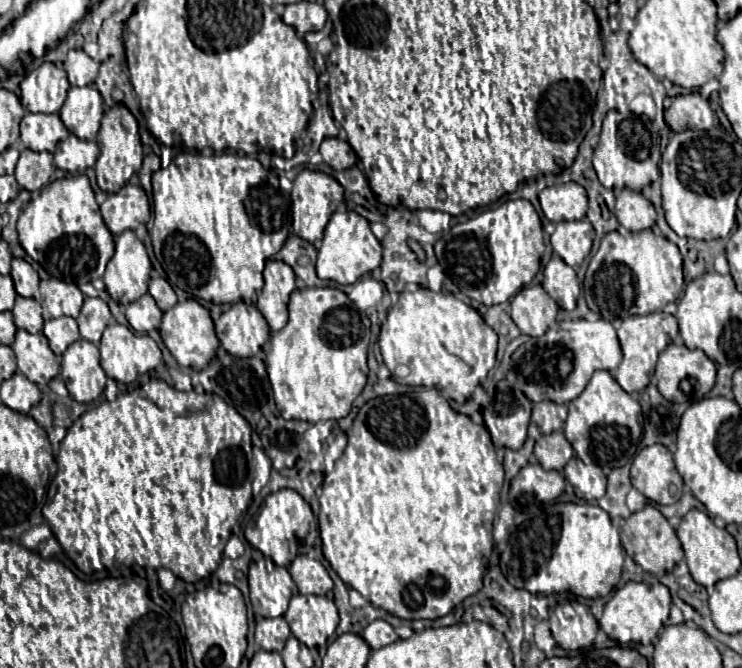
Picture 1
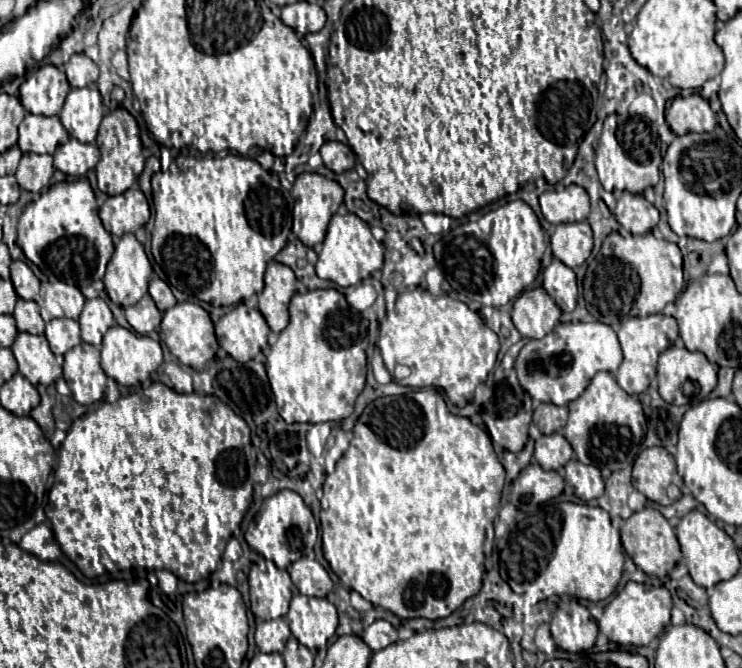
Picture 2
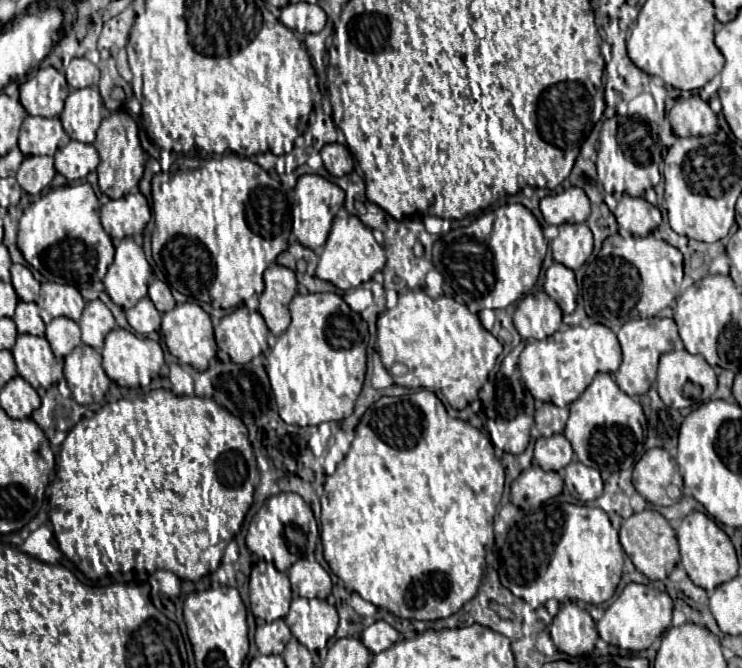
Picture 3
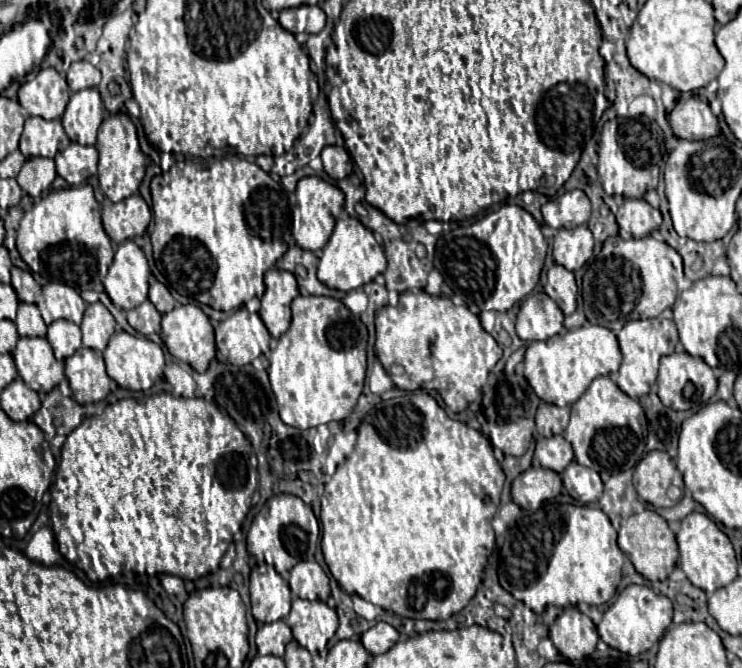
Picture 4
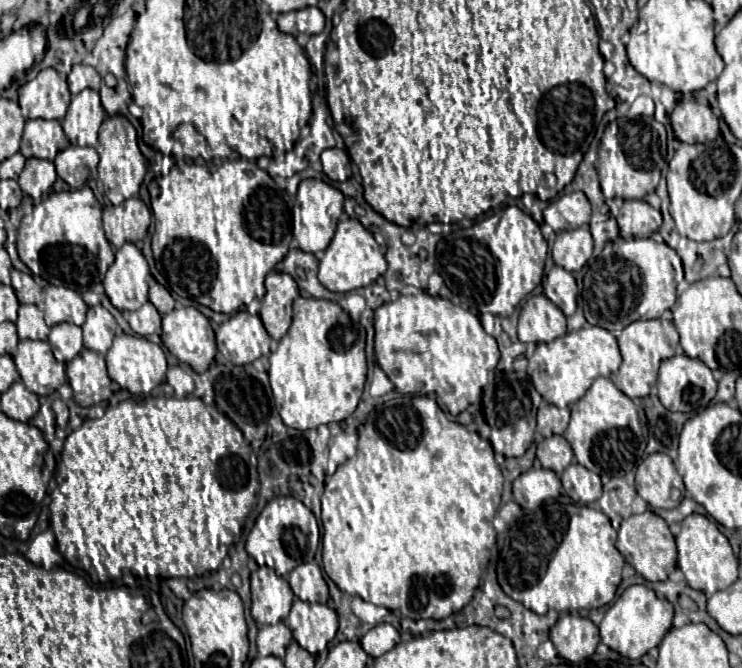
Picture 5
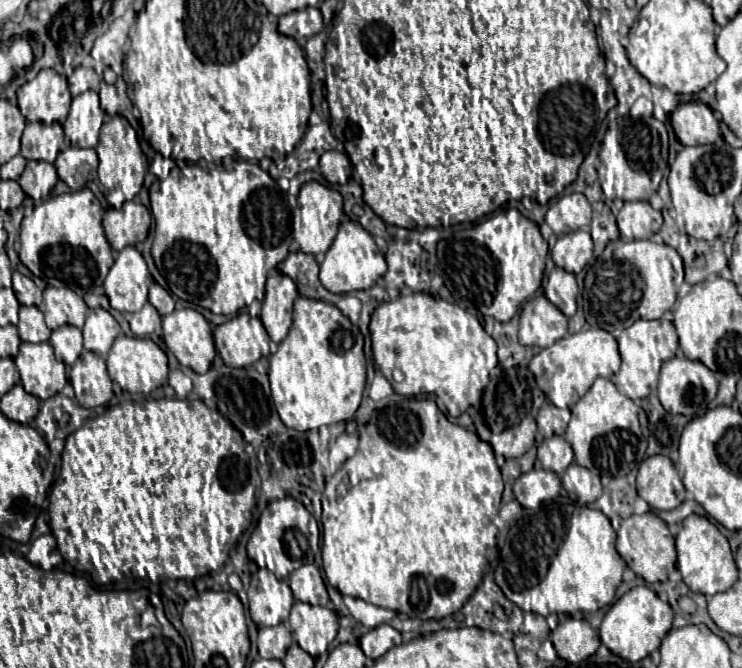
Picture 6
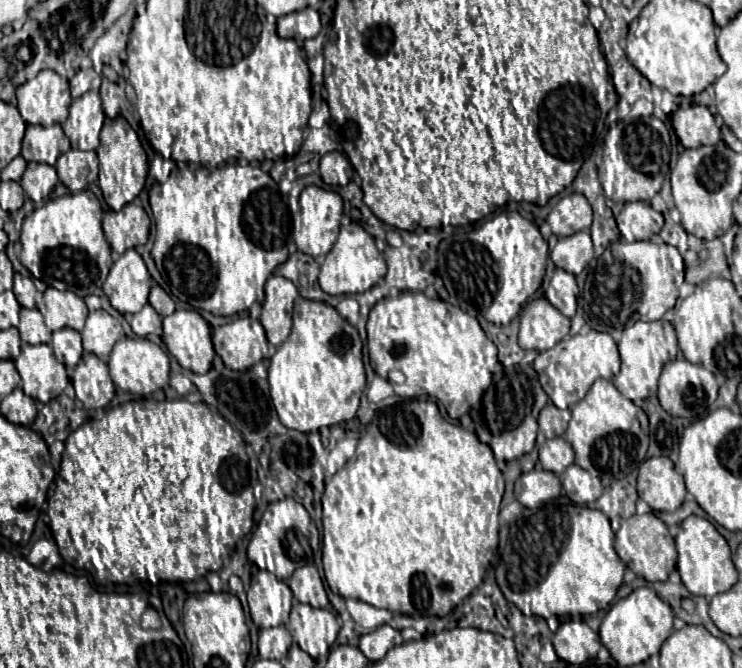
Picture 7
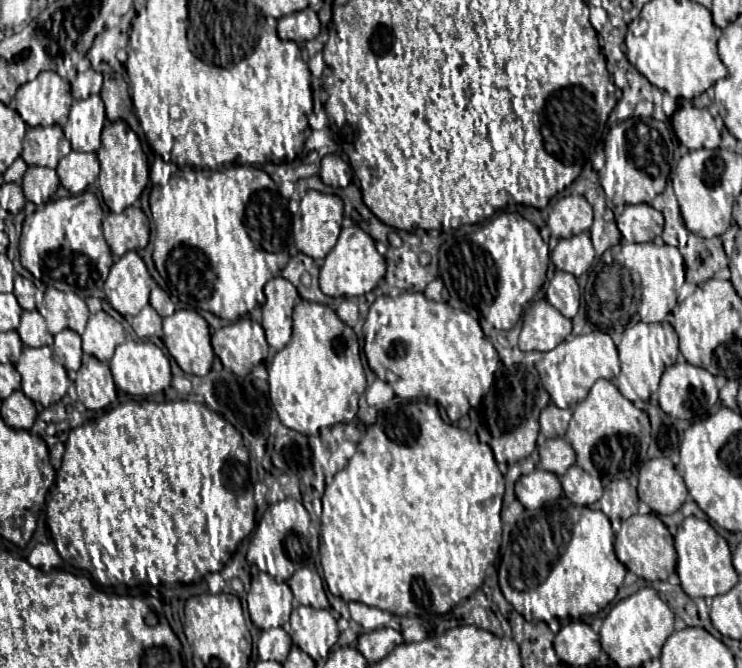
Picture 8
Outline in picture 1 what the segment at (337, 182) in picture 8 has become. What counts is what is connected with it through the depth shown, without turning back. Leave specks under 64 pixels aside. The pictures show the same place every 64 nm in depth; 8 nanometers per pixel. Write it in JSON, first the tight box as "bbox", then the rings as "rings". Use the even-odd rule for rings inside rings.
{"bbox":[320,138,356,170],"rings":[[[326,138],[320,146],[320,154],[334,170],[346,170],[356,164],[356,152],[352,152],[352,146],[340,138]]]}

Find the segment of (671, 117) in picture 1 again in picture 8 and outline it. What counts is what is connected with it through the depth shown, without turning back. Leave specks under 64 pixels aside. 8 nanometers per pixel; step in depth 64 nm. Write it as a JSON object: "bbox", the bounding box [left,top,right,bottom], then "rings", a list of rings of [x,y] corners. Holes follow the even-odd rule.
{"bbox":[672,106,720,150],"rings":[[[682,106],[672,114],[672,128],[678,140],[688,150],[700,148],[718,148],[720,146],[720,130],[714,124],[714,118],[706,108]]]}

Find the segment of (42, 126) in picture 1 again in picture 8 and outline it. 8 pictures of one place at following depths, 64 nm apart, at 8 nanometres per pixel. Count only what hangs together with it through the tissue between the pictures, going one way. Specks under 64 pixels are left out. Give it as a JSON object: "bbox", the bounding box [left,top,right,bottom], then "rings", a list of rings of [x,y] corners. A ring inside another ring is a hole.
{"bbox":[22,126,72,168],"rings":[[[36,126],[26,132],[23,140],[22,160],[28,166],[56,168],[58,160],[72,151],[60,126]]]}

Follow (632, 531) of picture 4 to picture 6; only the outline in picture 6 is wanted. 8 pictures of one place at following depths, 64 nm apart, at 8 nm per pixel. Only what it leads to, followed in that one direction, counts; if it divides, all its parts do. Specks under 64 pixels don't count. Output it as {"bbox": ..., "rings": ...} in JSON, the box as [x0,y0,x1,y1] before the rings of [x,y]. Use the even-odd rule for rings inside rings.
{"bbox":[616,512,676,582],"rings":[[[646,512],[642,516],[630,516],[622,520],[622,526],[618,530],[616,550],[624,558],[624,562],[646,582],[662,582],[668,580],[670,570],[676,568],[676,546],[674,536],[670,534],[666,522],[658,518],[654,512]]]}

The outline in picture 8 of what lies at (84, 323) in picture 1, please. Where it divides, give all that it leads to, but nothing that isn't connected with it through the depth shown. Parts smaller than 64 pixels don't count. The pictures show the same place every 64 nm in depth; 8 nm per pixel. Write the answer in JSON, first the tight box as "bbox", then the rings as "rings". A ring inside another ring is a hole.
{"bbox":[82,312,126,362],"rings":[[[98,312],[90,316],[86,332],[82,334],[82,350],[88,356],[96,356],[100,362],[108,362],[116,346],[124,340],[126,334],[122,324],[116,322],[110,314]]]}

